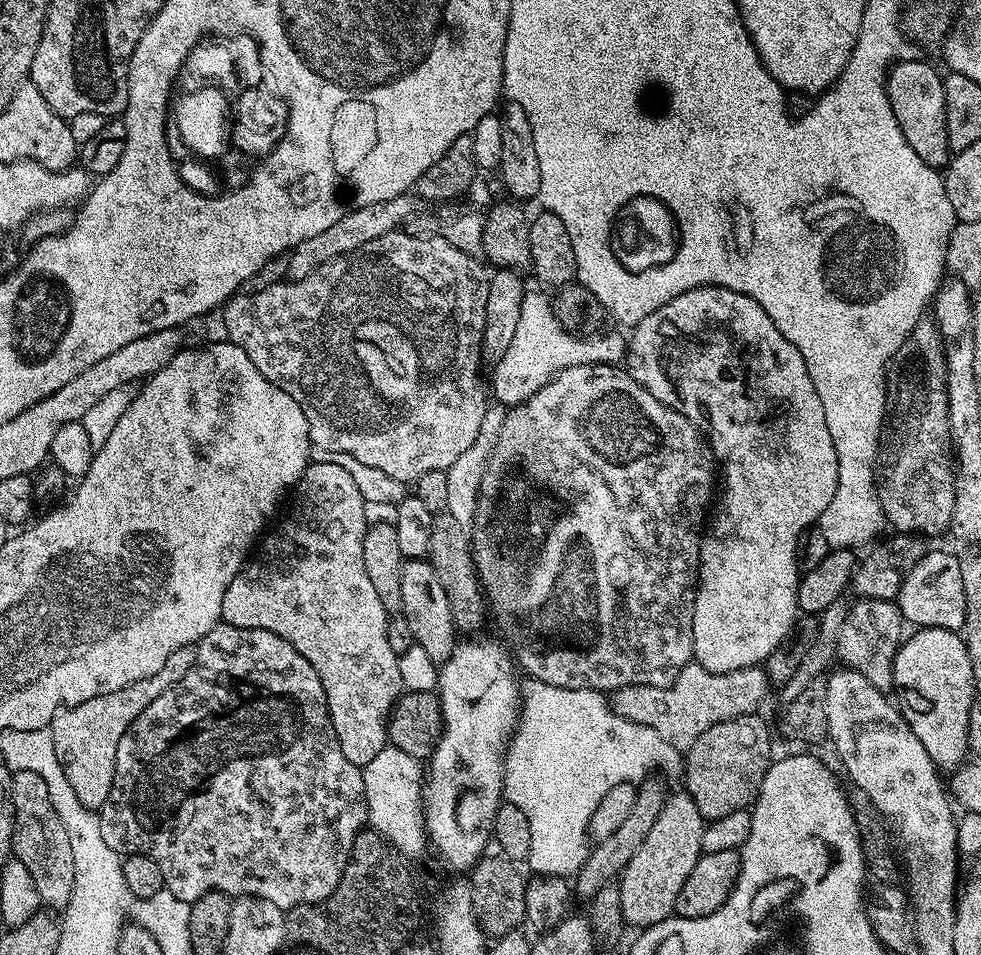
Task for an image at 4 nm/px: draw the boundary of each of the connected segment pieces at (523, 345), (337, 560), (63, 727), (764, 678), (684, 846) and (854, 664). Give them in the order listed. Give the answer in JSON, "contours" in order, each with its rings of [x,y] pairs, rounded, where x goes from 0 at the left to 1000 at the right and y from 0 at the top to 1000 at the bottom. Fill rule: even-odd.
{"contours":[[[[535,305],[532,312],[532,334],[528,337],[528,347],[524,350],[524,358],[520,358],[520,366],[501,388],[499,410],[514,422],[514,425],[525,425],[536,421],[552,404],[563,399],[564,394],[571,393],[573,387],[581,383],[594,381],[631,382],[640,368],[640,356],[632,348],[609,350],[602,354],[586,352],[578,348],[569,337],[563,324],[562,313],[550,306]],[[617,351],[617,352],[616,352]]],[[[329,480],[323,481],[323,486],[322,483],[315,485],[314,491],[306,497],[306,504],[301,509],[297,524],[298,533],[295,534],[294,541],[286,547],[285,554],[282,557],[274,556],[268,562],[267,569],[264,571],[265,579],[263,579],[264,574],[260,579],[260,582],[262,581],[261,591],[254,590],[246,595],[244,601],[239,605],[239,609],[234,609],[234,614],[230,618],[230,626],[226,626],[226,649],[229,653],[244,658],[270,658],[283,664],[283,668],[292,668],[292,672],[296,672],[296,676],[300,676],[308,685],[308,689],[312,689],[312,693],[316,693],[316,697],[320,697],[320,702],[324,702],[324,710],[328,710],[328,723],[332,723],[336,756],[340,760],[340,769],[345,769],[349,790],[353,790],[353,794],[357,794],[357,798],[370,802],[377,798],[377,794],[381,794],[381,790],[385,790],[385,785],[389,785],[397,778],[397,746],[400,745],[402,736],[410,728],[412,720],[410,708],[407,705],[408,688],[402,685],[402,681],[398,681],[398,672],[393,672],[398,642],[389,635],[389,630],[381,618],[381,613],[377,609],[377,601],[373,601],[373,588],[369,588],[369,570],[377,548],[377,541],[371,537],[373,526],[361,505],[361,501],[357,501],[357,496],[353,496],[353,492],[349,488],[340,488],[340,484],[332,484]]],[[[191,674],[186,681],[177,681],[173,689],[165,696],[165,702],[153,710],[145,710],[145,714],[137,714],[133,718],[124,718],[124,723],[116,723],[116,727],[104,727],[100,731],[92,731],[73,741],[60,741],[53,749],[51,765],[55,773],[55,785],[59,790],[59,798],[67,810],[67,819],[80,831],[80,840],[84,844],[100,848],[108,840],[112,831],[112,823],[116,819],[116,798],[120,790],[120,777],[124,777],[124,769],[173,718],[177,718],[186,710],[190,710],[190,702],[198,697],[200,692],[200,675]]],[[[708,693],[698,697],[683,720],[675,718],[638,718],[623,726],[622,736],[628,747],[642,756],[663,760],[680,779],[700,785],[732,756],[766,750],[783,729],[785,713],[778,698],[757,699],[740,706],[728,706]]],[[[692,828],[686,834],[684,830],[678,837],[675,852],[671,852],[671,861],[667,861],[667,866],[663,868],[659,882],[654,882],[650,894],[646,894],[646,898],[642,898],[642,903],[636,908],[636,913],[630,923],[634,936],[636,966],[643,971],[645,968],[648,974],[667,970],[671,965],[682,962],[688,956],[691,935],[695,933],[695,928],[699,924],[703,911],[707,911],[707,903],[712,903],[712,898],[716,894],[714,887],[720,860],[712,848],[712,844],[707,844],[707,836],[703,836],[700,828]]],[[[874,627],[865,631],[864,642],[858,651],[858,664],[854,664],[852,686],[855,694],[879,706],[887,718],[898,723],[908,721],[911,689],[924,666],[922,658],[924,659],[924,650],[917,636],[908,628]]]]}

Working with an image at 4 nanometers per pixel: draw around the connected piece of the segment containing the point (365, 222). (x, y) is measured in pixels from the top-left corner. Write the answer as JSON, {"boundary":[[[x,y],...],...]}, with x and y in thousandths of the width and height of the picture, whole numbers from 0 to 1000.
{"boundary":[[[413,203],[406,207],[398,207],[393,212],[381,212],[381,216],[369,216],[365,220],[357,220],[353,228],[345,228],[340,237],[328,241],[328,245],[320,245],[320,249],[312,249],[312,253],[304,253],[304,258],[296,265],[296,283],[294,289],[299,293],[307,293],[316,288],[324,279],[336,274],[340,270],[349,270],[369,258],[373,253],[381,253],[381,249],[389,249],[389,245],[405,242],[408,235],[421,225],[419,204]]]}

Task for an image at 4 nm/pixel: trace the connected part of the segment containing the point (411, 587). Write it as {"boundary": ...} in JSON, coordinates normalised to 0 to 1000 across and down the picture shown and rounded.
{"boundary":[[[413,585],[410,593],[410,635],[410,643],[414,651],[418,651],[424,676],[434,681],[444,696],[454,695],[465,680],[467,659],[459,639],[459,626],[455,626],[455,618],[451,618],[451,609],[439,586]]]}

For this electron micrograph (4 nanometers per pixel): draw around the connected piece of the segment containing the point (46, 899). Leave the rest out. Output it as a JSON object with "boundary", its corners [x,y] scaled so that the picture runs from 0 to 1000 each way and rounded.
{"boundary":[[[31,806],[12,808],[12,838],[15,867],[12,875],[11,895],[20,899],[19,908],[35,919],[35,929],[39,932],[39,940],[46,952],[64,953],[71,945],[71,932],[75,932],[75,894],[71,894],[71,877],[67,873],[67,865],[63,865],[63,857],[59,857],[59,848],[55,848],[55,840],[51,840],[51,830],[47,827],[47,819],[39,815]]]}

